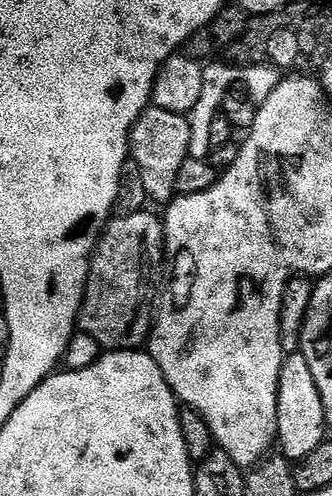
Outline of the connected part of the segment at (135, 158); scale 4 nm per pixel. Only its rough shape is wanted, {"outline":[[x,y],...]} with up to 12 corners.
{"outline":[[148,107],[130,132],[147,198],[175,196],[189,116]]}

